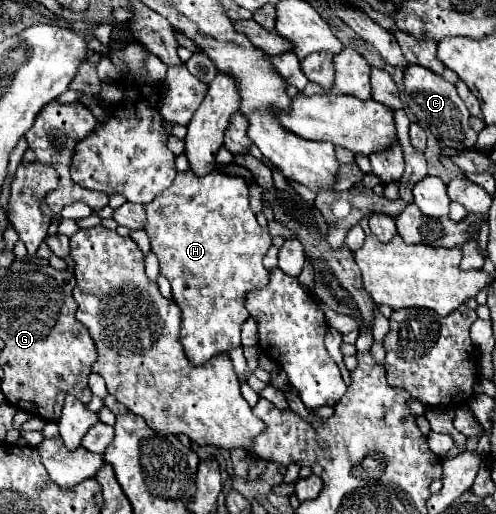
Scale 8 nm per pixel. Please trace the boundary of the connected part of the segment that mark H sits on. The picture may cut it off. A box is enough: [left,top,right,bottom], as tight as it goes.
[146,171,272,365]

